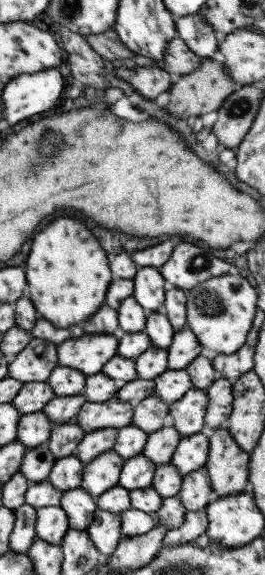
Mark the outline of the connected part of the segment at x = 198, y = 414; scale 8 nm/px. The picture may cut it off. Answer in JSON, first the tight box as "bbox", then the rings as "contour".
{"bbox":[168,389,207,437],"contour":[[[188,389],[178,401],[169,405],[168,423],[181,437],[204,432],[207,402],[202,390]]]}

